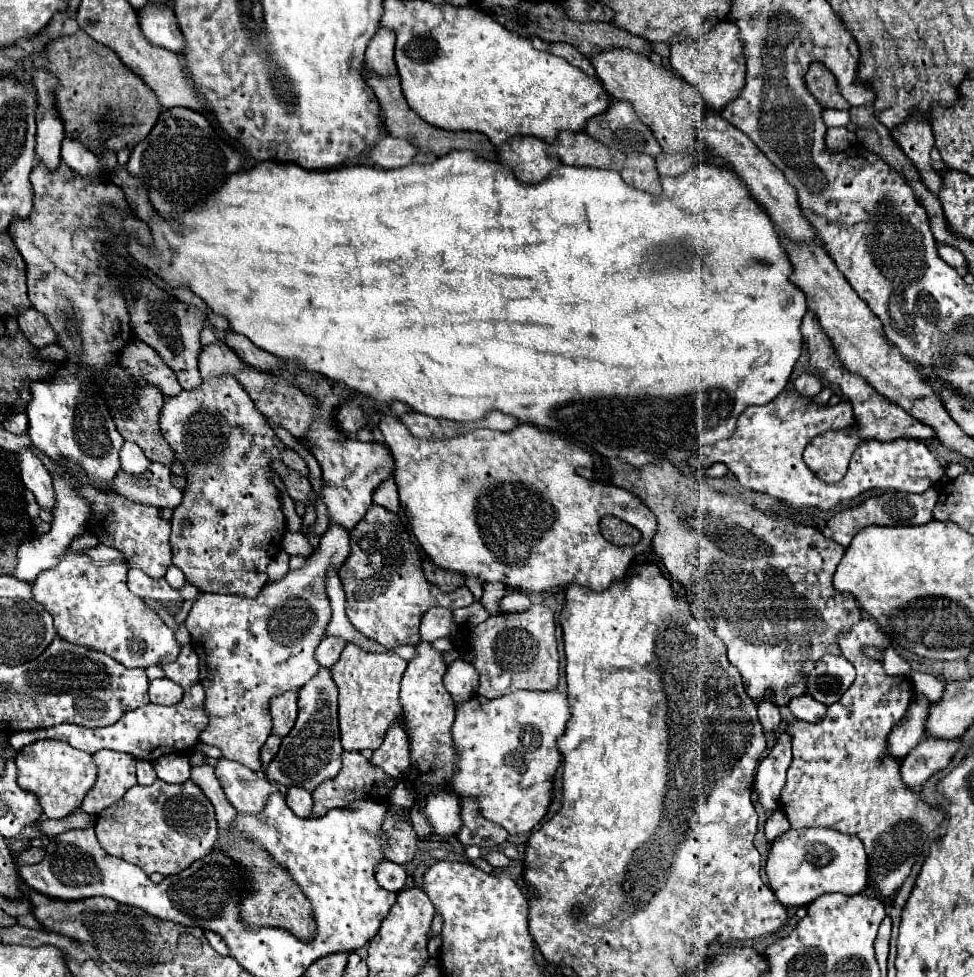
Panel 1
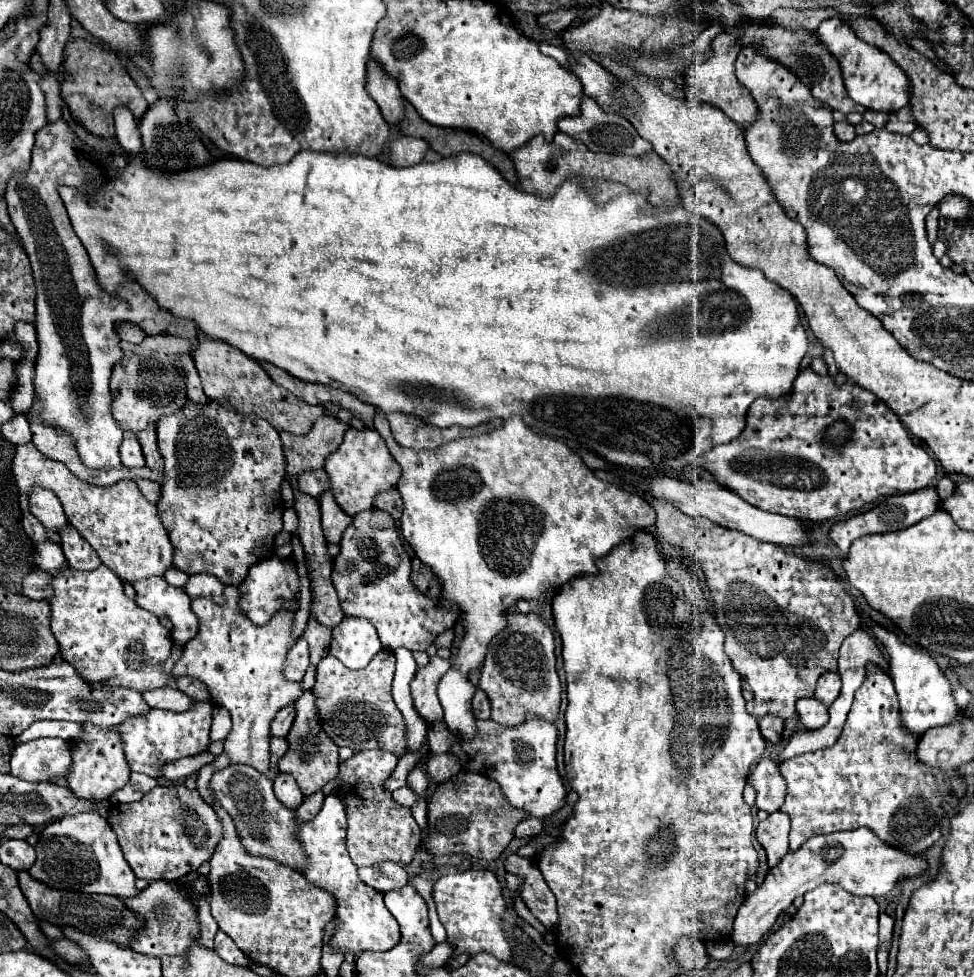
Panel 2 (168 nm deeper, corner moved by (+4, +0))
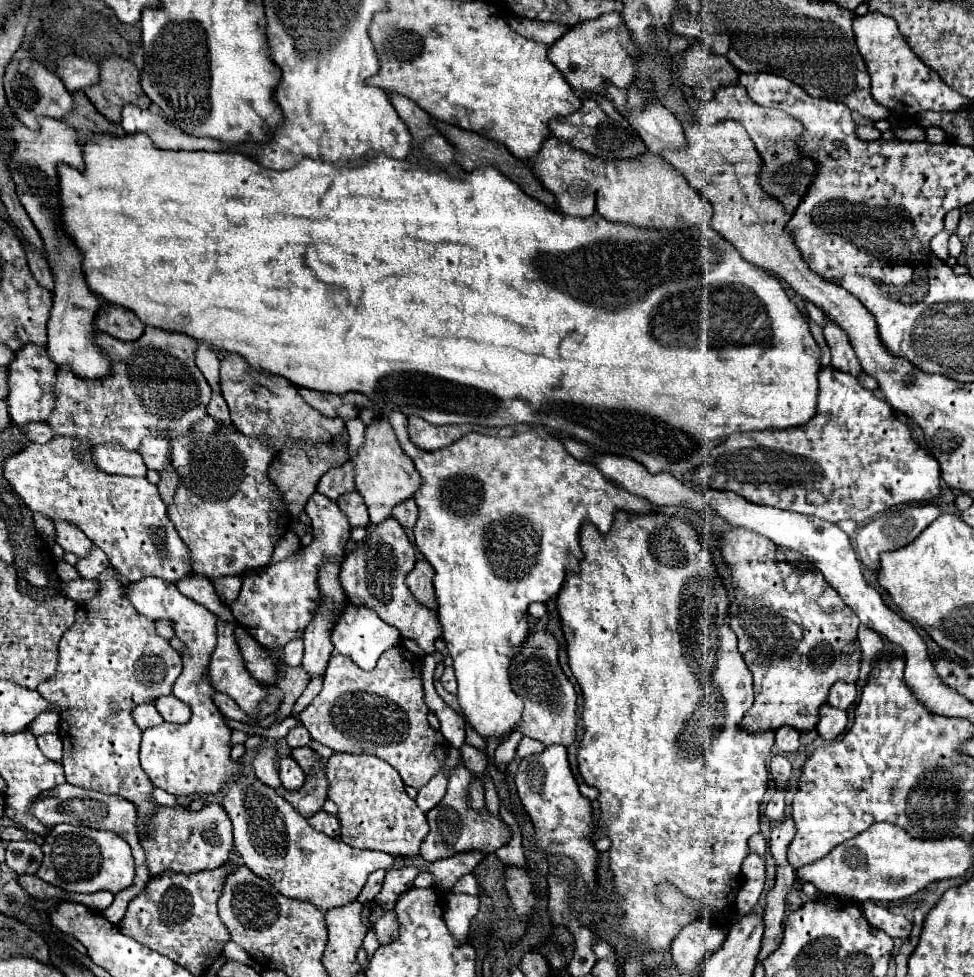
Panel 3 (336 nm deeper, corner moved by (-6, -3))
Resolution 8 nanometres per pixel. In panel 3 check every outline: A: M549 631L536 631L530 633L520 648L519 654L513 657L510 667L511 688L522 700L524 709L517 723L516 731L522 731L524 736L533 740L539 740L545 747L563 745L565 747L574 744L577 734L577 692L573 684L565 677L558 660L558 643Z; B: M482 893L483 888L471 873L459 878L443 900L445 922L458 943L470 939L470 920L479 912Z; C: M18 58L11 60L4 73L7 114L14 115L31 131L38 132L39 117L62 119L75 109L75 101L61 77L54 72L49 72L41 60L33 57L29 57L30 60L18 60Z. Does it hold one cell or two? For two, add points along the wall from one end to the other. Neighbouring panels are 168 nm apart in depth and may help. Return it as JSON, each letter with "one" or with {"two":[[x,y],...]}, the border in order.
{"A":"one","B":{"two":[[451,892],[472,894],[479,897]]},"C":"one"}

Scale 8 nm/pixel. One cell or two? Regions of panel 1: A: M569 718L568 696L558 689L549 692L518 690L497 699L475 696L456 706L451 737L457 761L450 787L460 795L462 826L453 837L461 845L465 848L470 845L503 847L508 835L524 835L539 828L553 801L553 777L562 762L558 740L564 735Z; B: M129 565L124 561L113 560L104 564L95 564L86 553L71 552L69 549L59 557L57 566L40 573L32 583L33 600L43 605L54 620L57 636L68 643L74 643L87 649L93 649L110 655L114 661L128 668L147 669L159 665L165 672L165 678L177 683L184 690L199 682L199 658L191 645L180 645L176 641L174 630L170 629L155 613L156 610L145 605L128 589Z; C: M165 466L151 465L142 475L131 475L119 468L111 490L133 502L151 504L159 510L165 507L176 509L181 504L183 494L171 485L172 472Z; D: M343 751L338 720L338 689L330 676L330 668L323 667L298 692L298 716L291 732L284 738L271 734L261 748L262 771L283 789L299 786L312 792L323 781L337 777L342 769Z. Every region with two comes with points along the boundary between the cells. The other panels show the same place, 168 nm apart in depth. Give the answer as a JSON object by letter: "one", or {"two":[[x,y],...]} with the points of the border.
{"A":{"two":[[460,796],[472,796],[477,801],[480,812],[489,820],[496,822],[508,834]]},"B":{"two":[[181,645],[175,660],[160,664]]},"C":"one","D":{"two":[[282,738],[278,750],[265,770]]}}

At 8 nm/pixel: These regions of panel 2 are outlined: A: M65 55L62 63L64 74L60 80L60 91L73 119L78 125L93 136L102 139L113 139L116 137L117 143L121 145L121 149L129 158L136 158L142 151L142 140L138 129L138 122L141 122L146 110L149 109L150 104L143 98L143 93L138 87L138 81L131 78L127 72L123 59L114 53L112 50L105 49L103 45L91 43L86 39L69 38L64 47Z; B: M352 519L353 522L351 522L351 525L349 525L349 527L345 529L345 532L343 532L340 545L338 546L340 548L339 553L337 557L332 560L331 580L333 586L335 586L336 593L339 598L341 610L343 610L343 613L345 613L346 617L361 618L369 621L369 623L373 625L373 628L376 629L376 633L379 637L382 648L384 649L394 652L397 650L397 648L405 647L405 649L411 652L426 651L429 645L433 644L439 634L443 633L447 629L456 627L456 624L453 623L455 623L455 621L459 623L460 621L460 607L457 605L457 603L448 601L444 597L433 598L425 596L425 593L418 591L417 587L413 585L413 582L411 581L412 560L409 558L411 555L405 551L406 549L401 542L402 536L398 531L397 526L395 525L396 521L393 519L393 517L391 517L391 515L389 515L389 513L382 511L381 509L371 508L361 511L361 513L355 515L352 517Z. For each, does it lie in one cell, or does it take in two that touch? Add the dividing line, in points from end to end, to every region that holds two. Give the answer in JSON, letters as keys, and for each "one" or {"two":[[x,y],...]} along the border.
{"A":{"two":[[138,121],[125,107],[118,106],[113,111],[113,127],[116,136]]},"B":"one"}

